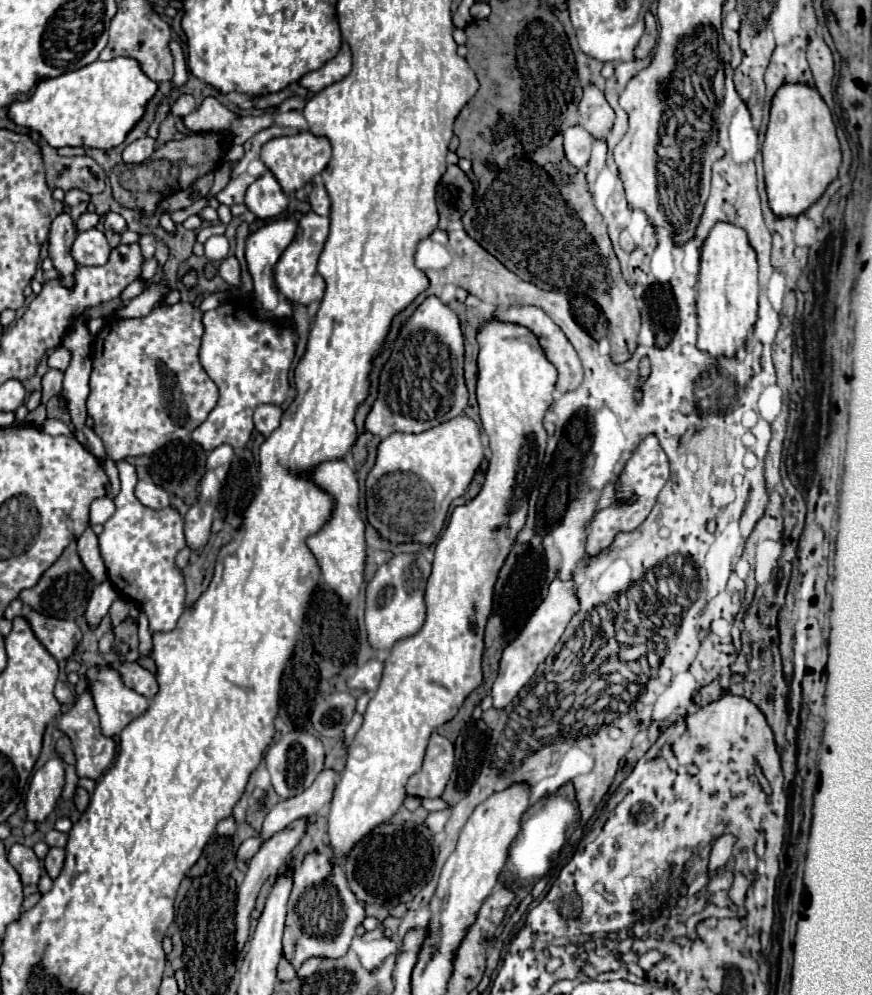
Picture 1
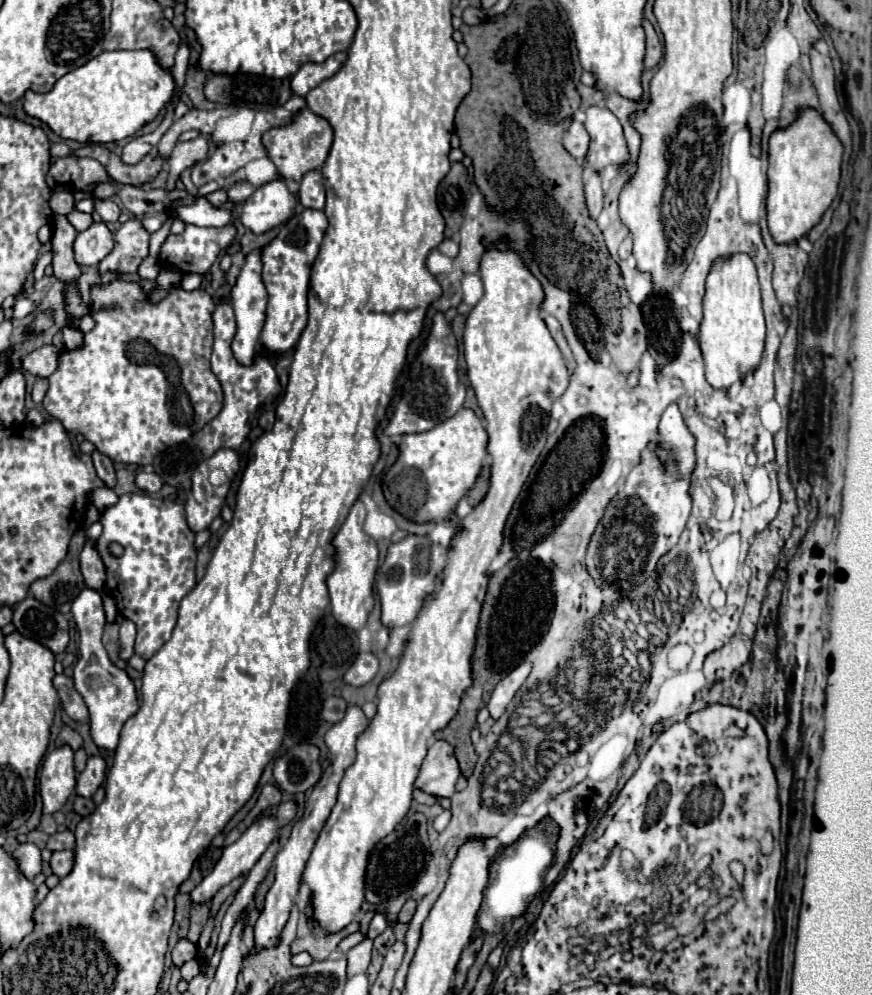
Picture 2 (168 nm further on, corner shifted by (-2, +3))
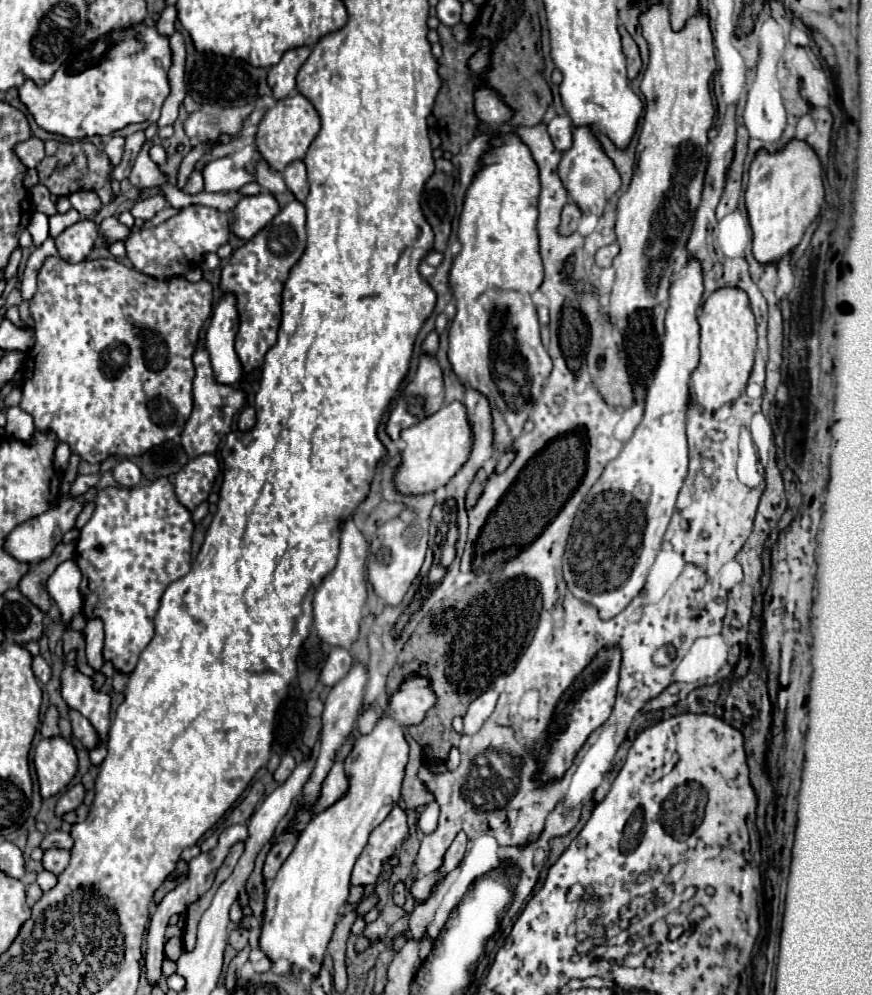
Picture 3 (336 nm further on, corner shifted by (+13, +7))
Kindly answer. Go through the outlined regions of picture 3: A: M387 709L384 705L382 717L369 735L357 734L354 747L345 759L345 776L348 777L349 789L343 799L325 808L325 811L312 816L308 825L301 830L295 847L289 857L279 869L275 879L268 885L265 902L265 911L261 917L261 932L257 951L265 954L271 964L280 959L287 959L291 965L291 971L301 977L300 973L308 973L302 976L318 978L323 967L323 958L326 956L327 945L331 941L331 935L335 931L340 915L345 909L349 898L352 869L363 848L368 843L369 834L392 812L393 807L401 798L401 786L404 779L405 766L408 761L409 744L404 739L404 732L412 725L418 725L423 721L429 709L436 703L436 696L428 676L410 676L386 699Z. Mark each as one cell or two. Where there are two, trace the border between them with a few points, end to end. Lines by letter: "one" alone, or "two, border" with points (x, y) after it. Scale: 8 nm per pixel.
A: one

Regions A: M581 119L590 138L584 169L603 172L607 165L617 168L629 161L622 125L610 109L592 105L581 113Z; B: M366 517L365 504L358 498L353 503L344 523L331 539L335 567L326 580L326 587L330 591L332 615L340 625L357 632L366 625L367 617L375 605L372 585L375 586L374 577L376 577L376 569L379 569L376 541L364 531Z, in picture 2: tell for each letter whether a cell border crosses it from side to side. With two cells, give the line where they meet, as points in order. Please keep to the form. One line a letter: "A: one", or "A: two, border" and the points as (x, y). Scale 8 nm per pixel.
A: one
B: one

